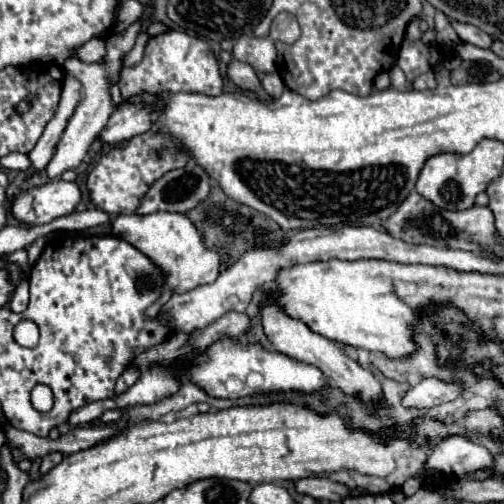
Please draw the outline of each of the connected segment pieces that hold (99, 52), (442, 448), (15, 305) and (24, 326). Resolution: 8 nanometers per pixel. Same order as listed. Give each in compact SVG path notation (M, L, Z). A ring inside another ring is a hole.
M92 38L72 52L72 56L76 56L78 60L86 63L102 61L105 55L105 41L102 38Z
M450 436L440 440L428 456L426 468L436 468L444 474L466 476L468 472L490 468L492 458L500 452L500 444L485 438L485 444L470 442L462 436Z
M22 278L22 282L16 286L16 292L10 300L10 310L24 312L28 308L28 278Z
M22 320L14 330L14 340L20 346L34 348L38 344L38 326L32 320Z

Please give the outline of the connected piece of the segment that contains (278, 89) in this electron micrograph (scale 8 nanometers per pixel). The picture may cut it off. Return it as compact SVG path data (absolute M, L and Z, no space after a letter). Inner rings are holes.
M264 74L264 78L262 78L262 86L264 86L264 90L270 94L270 96L274 96L274 98L278 98L282 92L284 92L284 82L282 82L282 78L278 76L278 74Z

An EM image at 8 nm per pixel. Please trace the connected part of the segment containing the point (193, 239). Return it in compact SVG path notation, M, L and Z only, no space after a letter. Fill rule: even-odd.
M154 212L146 216L118 216L112 222L112 234L124 238L132 246L136 246L140 252L150 256L166 274L168 282L166 288L174 292L188 292L202 284L212 284L218 278L220 268L220 252L210 252L196 226L186 214L178 212Z

